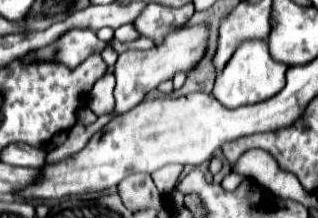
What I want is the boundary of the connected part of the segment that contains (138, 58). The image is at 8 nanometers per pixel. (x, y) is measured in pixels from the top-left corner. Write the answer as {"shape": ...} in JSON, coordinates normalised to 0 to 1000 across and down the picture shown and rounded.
{"shape":[[[613,115],[613,124],[575,124],[538,151],[506,216],[475,216],[469,234],[393,234],[374,252],[362,289],[362,528],[387,528],[406,500],[418,500],[431,472],[450,463],[450,445],[487,408],[500,381],[538,362],[557,326],[588,335],[645,243],[645,197],[651,197],[651,115]]]}

